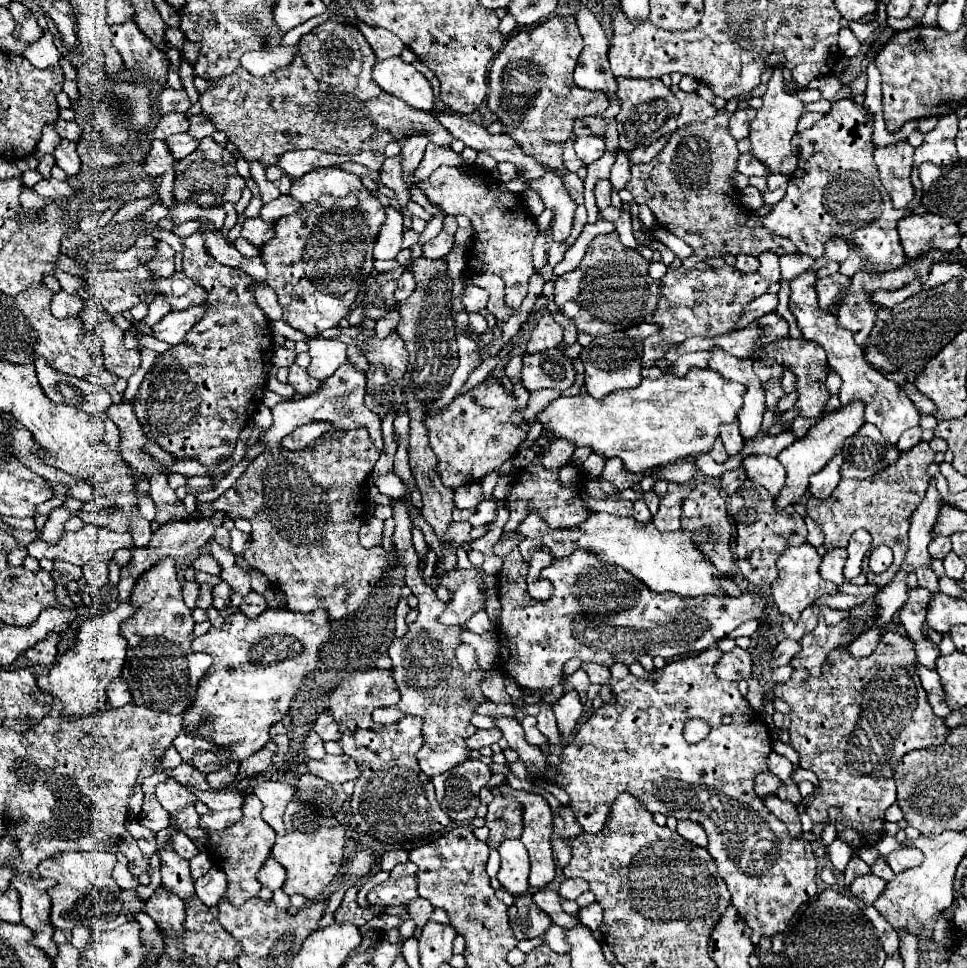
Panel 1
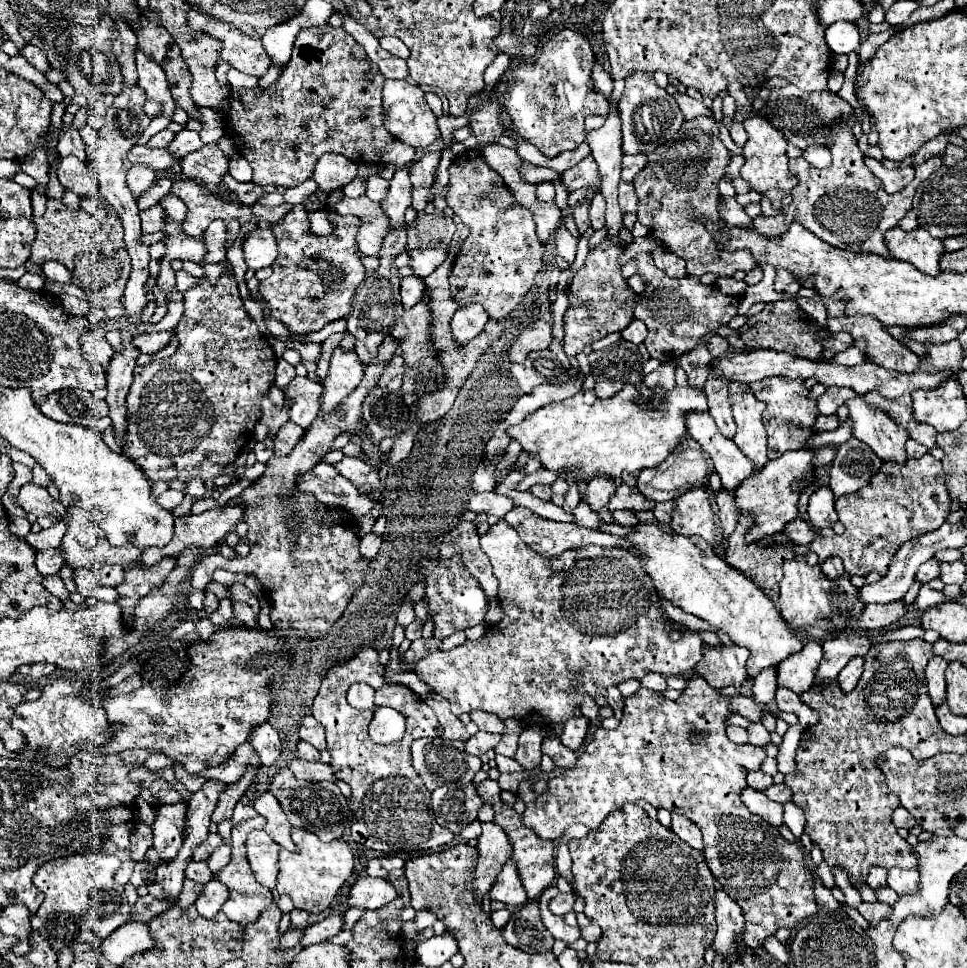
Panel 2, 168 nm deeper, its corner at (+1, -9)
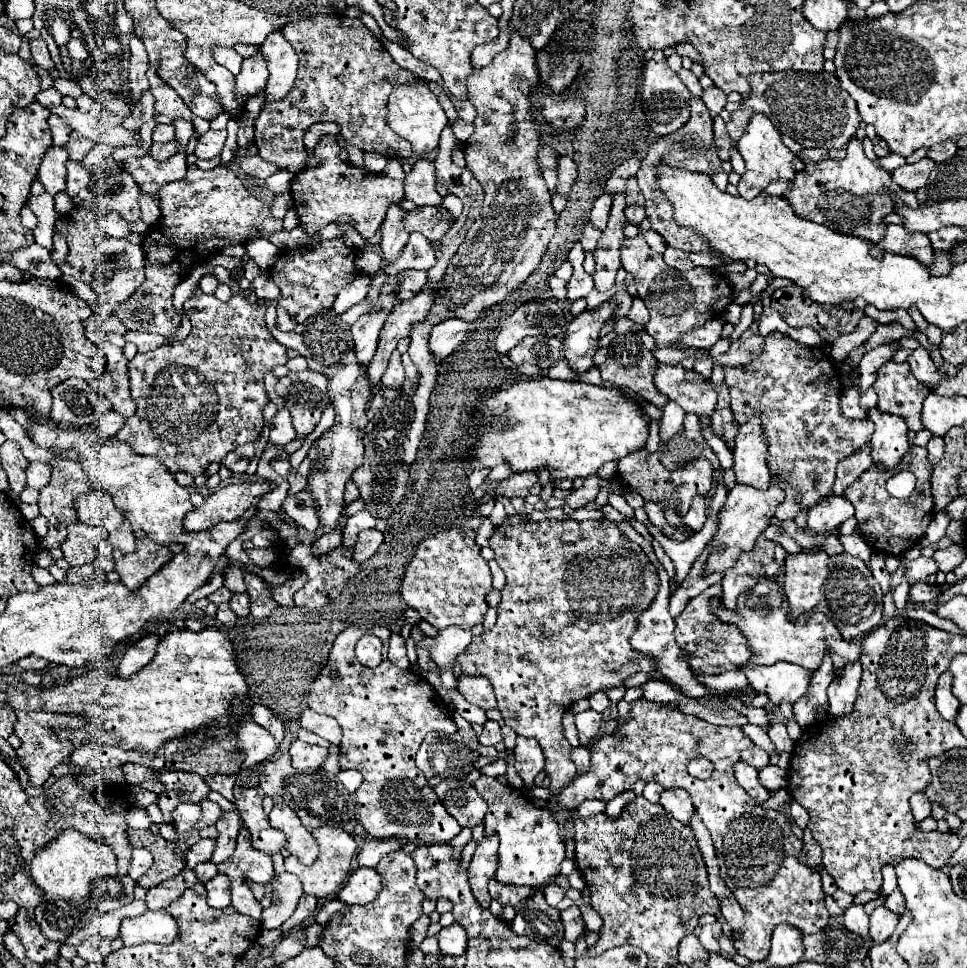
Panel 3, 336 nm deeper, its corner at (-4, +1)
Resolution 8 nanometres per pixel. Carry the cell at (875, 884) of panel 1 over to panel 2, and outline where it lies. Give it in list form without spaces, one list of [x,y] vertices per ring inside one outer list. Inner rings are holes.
[[[878,901],[878,903],[862,903],[862,905],[858,907],[858,911],[860,911],[860,915],[874,927],[874,925],[878,925],[882,919],[888,919],[888,917],[890,917],[892,907]]]

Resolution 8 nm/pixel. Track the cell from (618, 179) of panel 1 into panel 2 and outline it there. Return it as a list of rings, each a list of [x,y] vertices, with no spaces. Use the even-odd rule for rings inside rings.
[[[620,183],[620,209],[624,213],[636,213],[638,209],[638,197],[634,193],[634,185],[632,183]]]

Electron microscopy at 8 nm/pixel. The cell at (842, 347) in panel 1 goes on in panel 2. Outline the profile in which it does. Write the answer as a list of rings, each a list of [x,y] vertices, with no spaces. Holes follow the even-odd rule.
[[[858,395],[848,403],[850,419],[854,421],[854,437],[864,441],[882,461],[906,461],[904,443],[908,435],[884,411],[872,411],[864,397]]]

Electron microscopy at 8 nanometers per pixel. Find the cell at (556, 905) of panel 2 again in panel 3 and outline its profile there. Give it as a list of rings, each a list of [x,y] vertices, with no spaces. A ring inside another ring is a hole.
[[[555,883],[545,885],[545,887],[543,887],[543,893],[545,893],[547,903],[549,903],[549,905],[553,905],[553,907],[557,907],[557,903],[565,897],[565,889],[563,889],[563,887],[559,887],[559,885],[555,885]]]

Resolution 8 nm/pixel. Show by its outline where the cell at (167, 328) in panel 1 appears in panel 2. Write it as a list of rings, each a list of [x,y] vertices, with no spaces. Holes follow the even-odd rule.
[[[164,331],[164,333],[152,333],[152,335],[140,335],[134,339],[134,347],[140,353],[158,353],[160,349],[164,349],[170,343],[172,331]]]

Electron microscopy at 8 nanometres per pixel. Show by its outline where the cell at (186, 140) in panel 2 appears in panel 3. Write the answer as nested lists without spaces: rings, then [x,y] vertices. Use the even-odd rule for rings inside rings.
[[[173,139],[169,143],[153,143],[151,145],[151,155],[157,161],[167,161],[169,157],[173,157],[179,151],[179,141]]]

